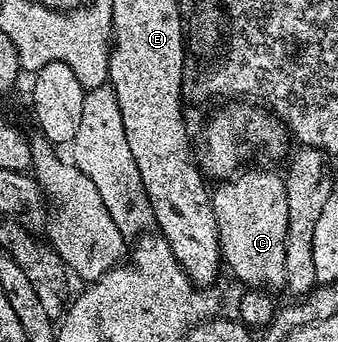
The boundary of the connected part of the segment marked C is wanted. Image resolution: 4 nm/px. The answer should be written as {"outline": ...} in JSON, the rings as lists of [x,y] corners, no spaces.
{"outline":[[[252,167],[249,171],[240,169],[231,177],[225,178],[217,187],[211,188],[214,205],[214,221],[218,221],[220,252],[223,262],[252,289],[273,289],[285,286],[286,273],[286,235],[290,221],[290,208],[286,203],[286,185],[281,172],[263,171],[260,167]]]}

